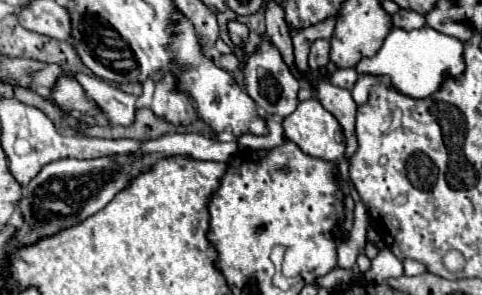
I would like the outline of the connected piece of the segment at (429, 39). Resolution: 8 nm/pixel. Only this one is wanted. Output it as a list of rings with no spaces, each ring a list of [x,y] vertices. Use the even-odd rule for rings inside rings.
[[[424,26],[418,30],[400,30],[392,28],[386,36],[384,44],[372,58],[362,58],[356,66],[358,74],[370,74],[370,76],[388,76],[390,86],[398,90],[404,96],[410,98],[428,98],[448,78],[460,78],[466,70],[464,62],[464,42],[458,38],[440,34],[438,30]]]

